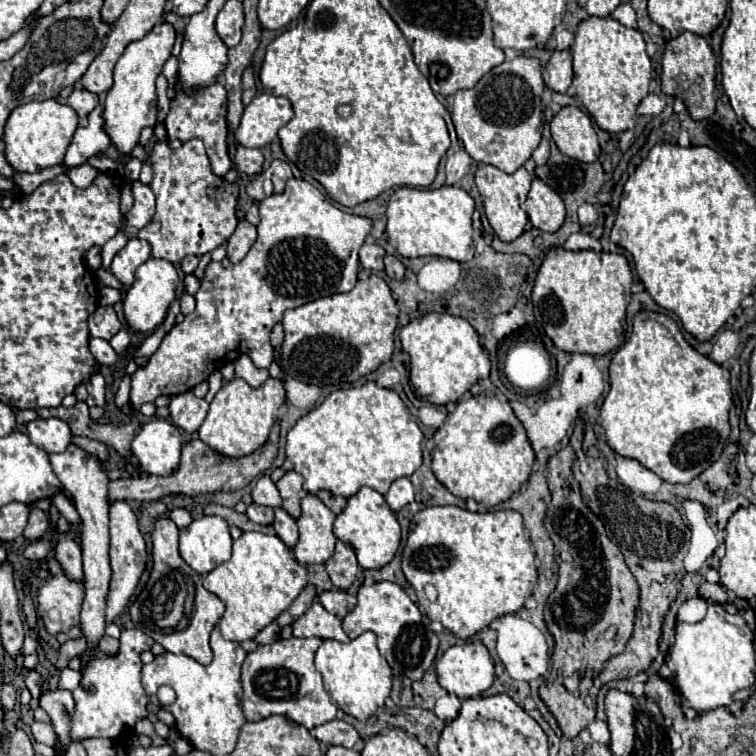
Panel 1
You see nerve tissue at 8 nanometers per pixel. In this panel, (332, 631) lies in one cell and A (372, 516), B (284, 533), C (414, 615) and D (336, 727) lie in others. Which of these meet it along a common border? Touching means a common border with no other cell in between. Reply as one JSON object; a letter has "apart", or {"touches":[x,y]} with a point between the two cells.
{"A":"apart","B":"apart","C":{"touches":[344,630]},"D":"apart"}

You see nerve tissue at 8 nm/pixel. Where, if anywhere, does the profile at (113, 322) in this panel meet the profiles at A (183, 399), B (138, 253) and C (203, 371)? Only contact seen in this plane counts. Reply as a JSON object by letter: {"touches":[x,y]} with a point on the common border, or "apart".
{"A":"apart","B":"apart","C":"apart"}

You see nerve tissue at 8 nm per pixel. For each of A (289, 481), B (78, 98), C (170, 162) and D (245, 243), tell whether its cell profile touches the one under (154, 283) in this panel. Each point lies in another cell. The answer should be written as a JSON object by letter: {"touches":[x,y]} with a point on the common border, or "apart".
{"A":"apart","B":"apart","C":{"touches":[164,259]},"D":"apart"}

